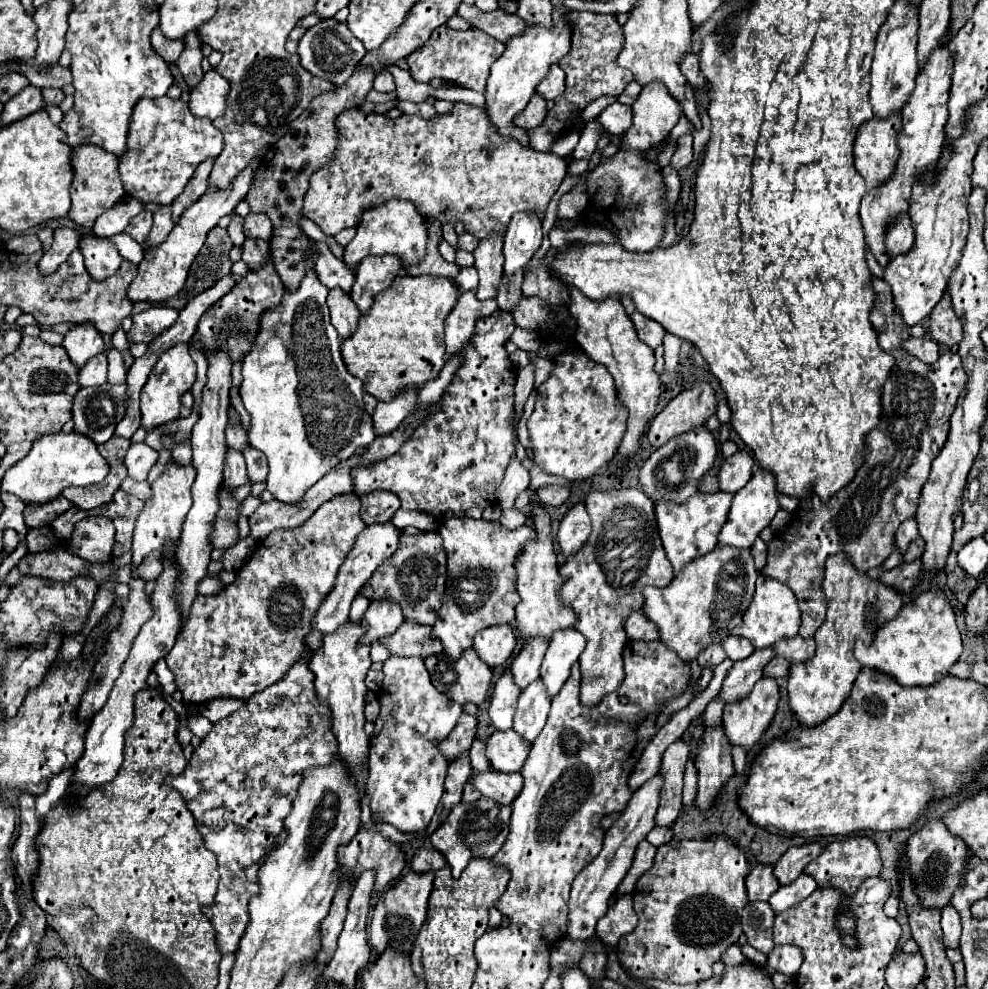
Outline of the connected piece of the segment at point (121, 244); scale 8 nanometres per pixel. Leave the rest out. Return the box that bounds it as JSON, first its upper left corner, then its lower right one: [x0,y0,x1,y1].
[110,233,144,263]

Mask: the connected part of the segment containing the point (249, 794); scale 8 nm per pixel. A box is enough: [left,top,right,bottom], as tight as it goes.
[170,661,338,955]

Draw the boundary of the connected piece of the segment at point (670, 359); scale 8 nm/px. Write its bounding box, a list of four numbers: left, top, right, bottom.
[663,333,684,376]

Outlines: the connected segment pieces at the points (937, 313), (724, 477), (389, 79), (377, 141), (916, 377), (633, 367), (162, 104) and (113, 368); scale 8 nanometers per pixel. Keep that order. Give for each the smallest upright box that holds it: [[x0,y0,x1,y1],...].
[[930,291,962,345],[718,451,754,493],[374,71,396,93],[304,103,566,239],[762,277,966,639],[568,289,660,463],[120,97,222,205],[108,349,126,385]]

